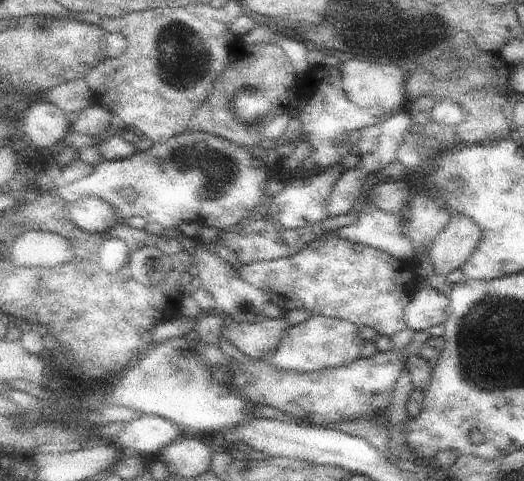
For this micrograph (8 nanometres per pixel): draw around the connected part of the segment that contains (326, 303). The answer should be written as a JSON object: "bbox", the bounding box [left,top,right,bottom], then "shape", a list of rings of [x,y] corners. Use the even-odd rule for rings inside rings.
{"bbox":[238,230,424,338],"shape":[[[328,230],[289,258],[265,261],[262,265],[243,266],[238,273],[245,282],[262,290],[269,303],[277,305],[286,313],[294,308],[304,308],[312,314],[319,313],[328,317],[345,319],[358,327],[370,326],[379,335],[385,334],[389,338],[407,328],[405,309],[417,292],[418,280],[424,281],[417,272],[415,258],[411,261],[399,260],[383,249],[344,239],[337,234],[337,231]]]}

